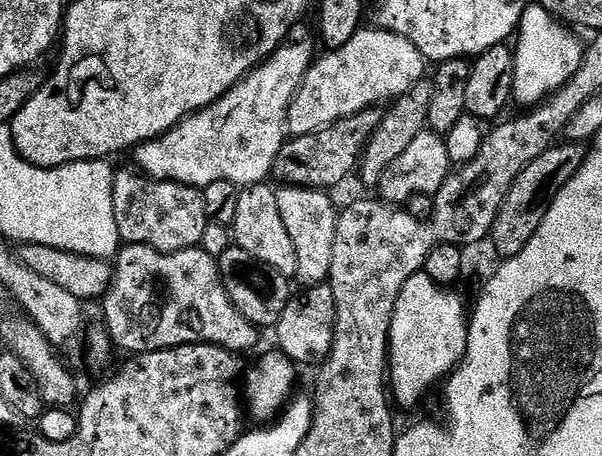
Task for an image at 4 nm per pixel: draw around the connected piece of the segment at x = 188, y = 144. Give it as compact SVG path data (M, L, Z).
M310 42L287 43L250 72L216 103L194 114L164 136L143 142L133 155L137 168L158 181L174 181L203 189L216 182L232 182L239 187L263 184L273 172L275 160L289 138L291 104L316 59Z

